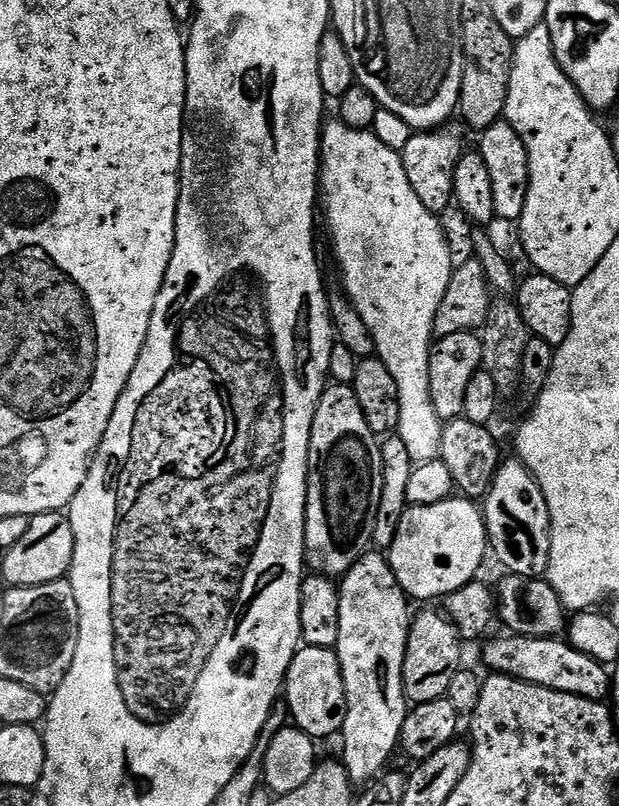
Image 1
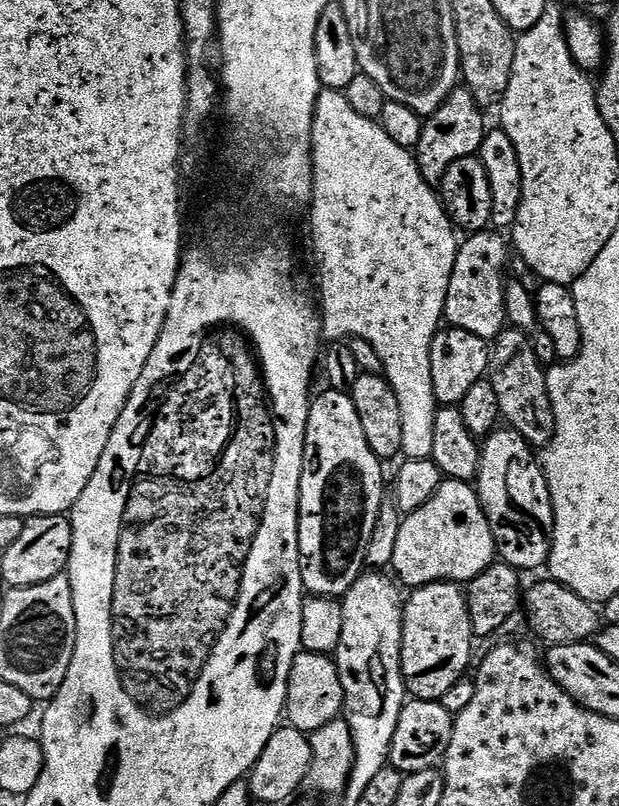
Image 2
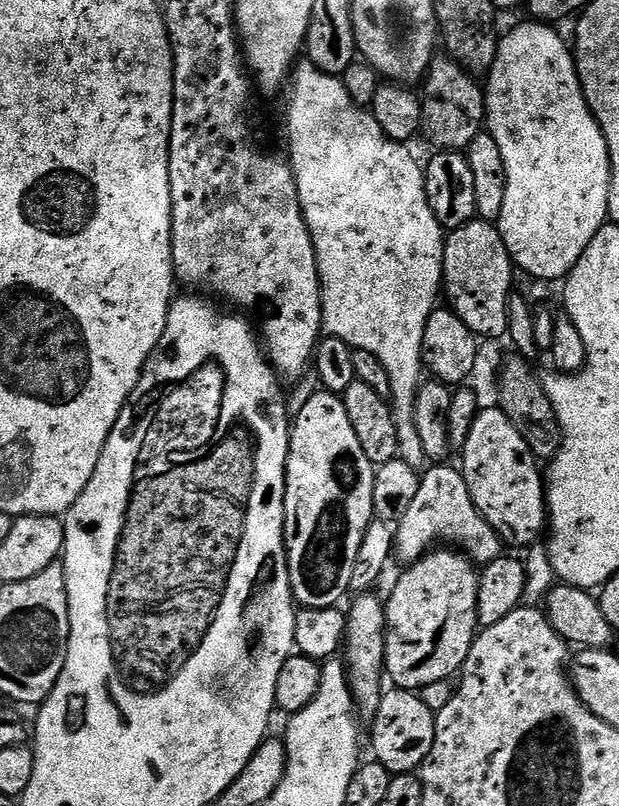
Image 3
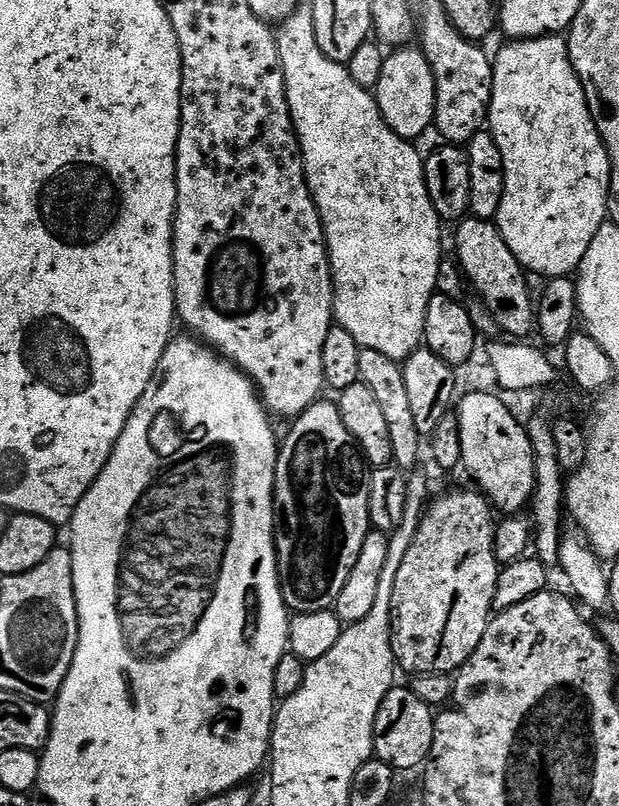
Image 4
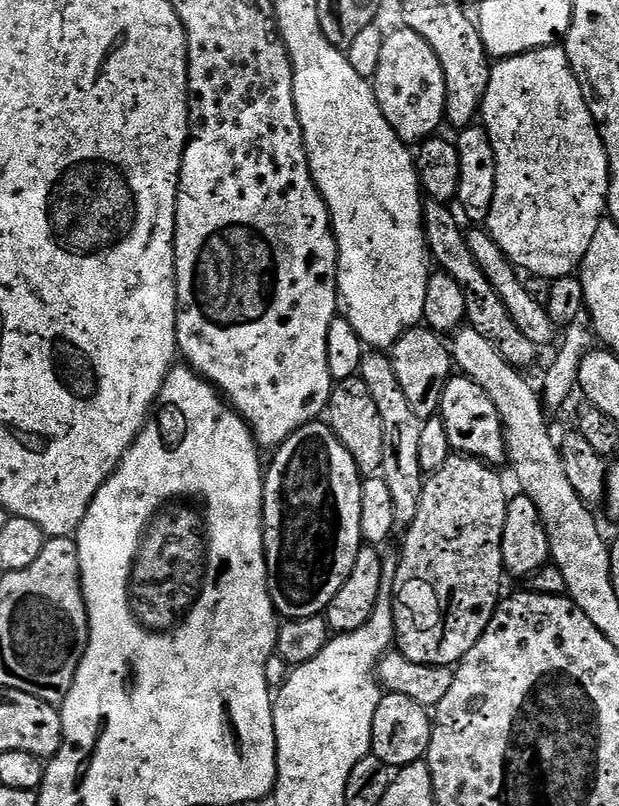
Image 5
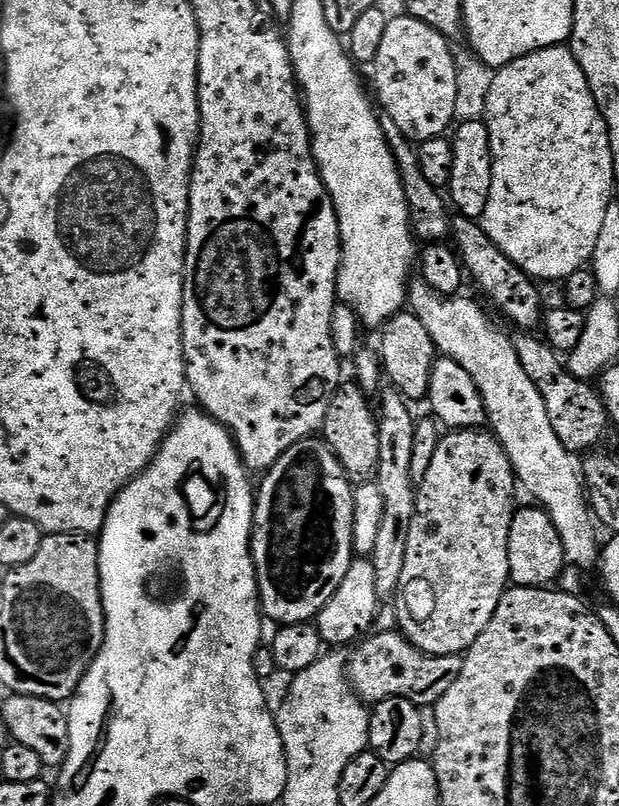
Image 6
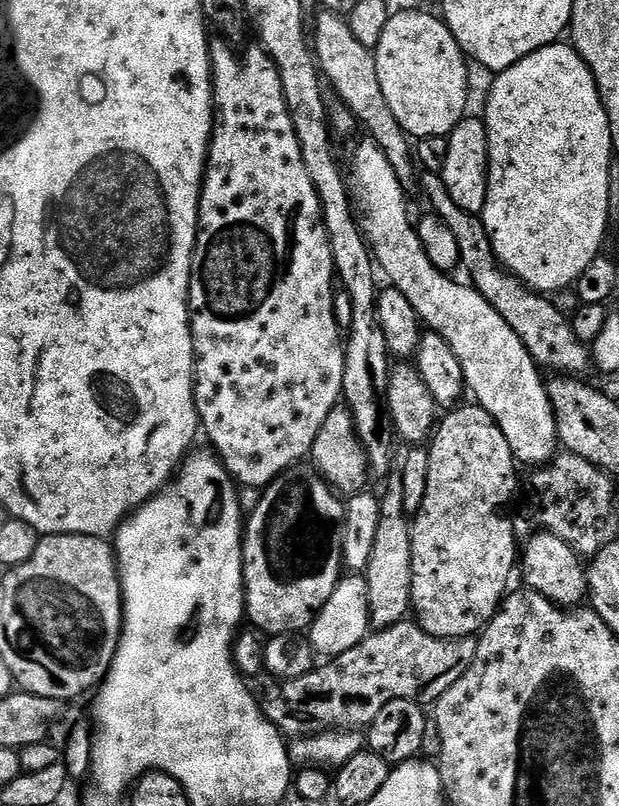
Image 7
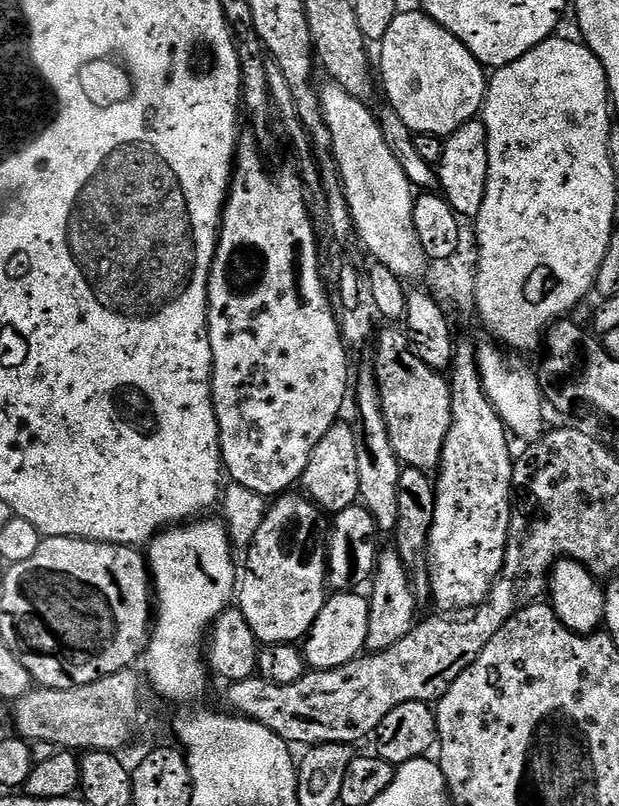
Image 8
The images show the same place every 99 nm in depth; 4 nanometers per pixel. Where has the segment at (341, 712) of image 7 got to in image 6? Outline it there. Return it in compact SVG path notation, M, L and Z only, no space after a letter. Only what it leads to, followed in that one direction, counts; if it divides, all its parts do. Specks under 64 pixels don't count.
M399 630L369 635L356 650L350 658L350 683L356 695L372 706L395 696L404 696L417 706L435 706L442 694L458 682L464 665L463 655L431 656L418 650Z

